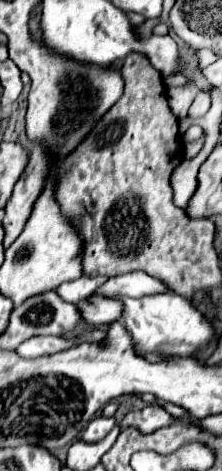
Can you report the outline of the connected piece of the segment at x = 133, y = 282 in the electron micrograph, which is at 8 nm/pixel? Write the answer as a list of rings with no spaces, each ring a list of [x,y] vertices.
[[[129,271],[123,275],[109,277],[95,295],[117,299],[117,297],[143,297],[143,295],[157,295],[169,291],[159,279],[143,273],[143,271]]]

